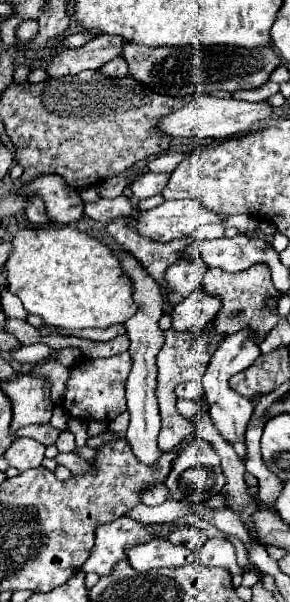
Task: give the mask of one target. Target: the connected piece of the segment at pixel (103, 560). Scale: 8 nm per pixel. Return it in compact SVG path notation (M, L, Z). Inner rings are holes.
M121 516L109 524L101 524L95 530L95 546L89 560L81 566L81 572L95 572L99 576L109 576L117 562L127 560L127 550L145 544L157 536L167 538L171 532L185 528L187 524L173 524L167 532L157 532L149 524L137 522L129 516Z

